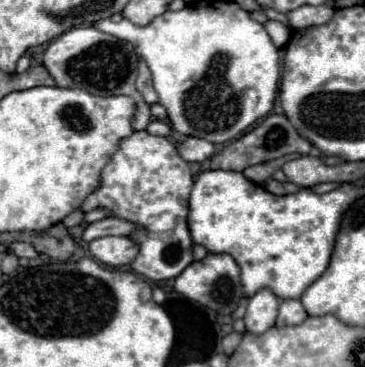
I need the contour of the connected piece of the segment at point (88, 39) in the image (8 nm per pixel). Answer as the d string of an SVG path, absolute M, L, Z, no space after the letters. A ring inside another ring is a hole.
M77 26L59 38L55 38L43 54L43 66L53 76L59 88L81 88L89 94L99 96L129 96L135 100L135 114L133 114L133 130L145 130L151 112L141 94L135 88L137 78L137 56L133 68L133 46L123 42L111 34L105 34L93 26Z

